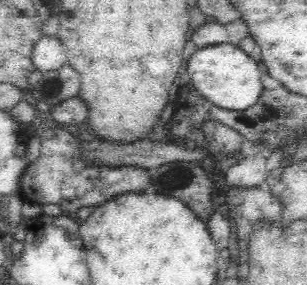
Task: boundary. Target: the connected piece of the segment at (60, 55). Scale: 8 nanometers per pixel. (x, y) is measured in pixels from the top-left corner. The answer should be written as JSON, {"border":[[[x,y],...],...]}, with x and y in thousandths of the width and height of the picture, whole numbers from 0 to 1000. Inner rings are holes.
{"border":[[[137,123],[111,151],[101,207],[114,239],[137,256],[182,246],[225,218],[215,165],[176,123]]]}

